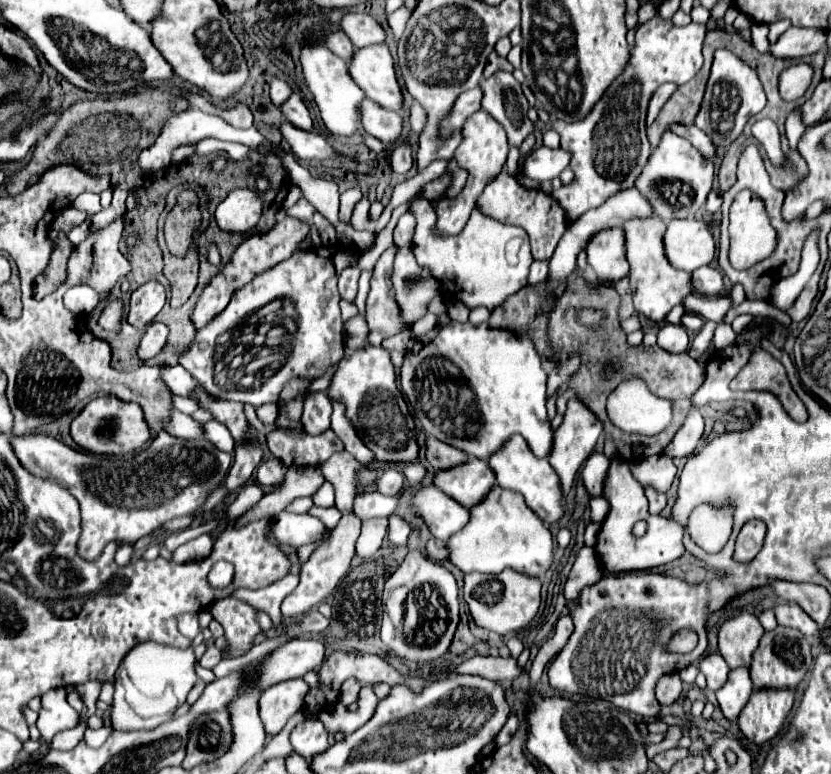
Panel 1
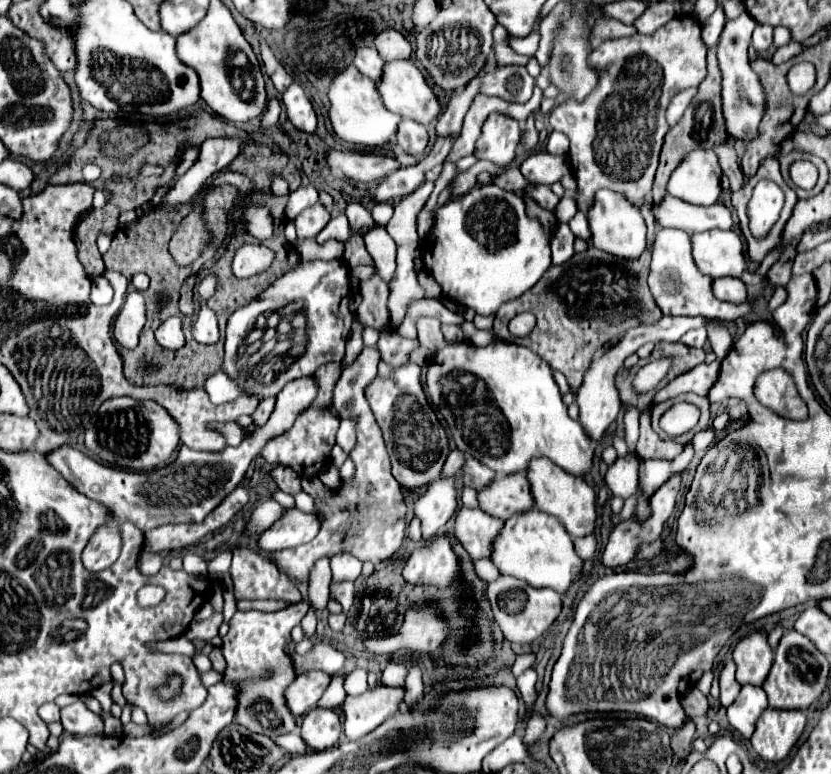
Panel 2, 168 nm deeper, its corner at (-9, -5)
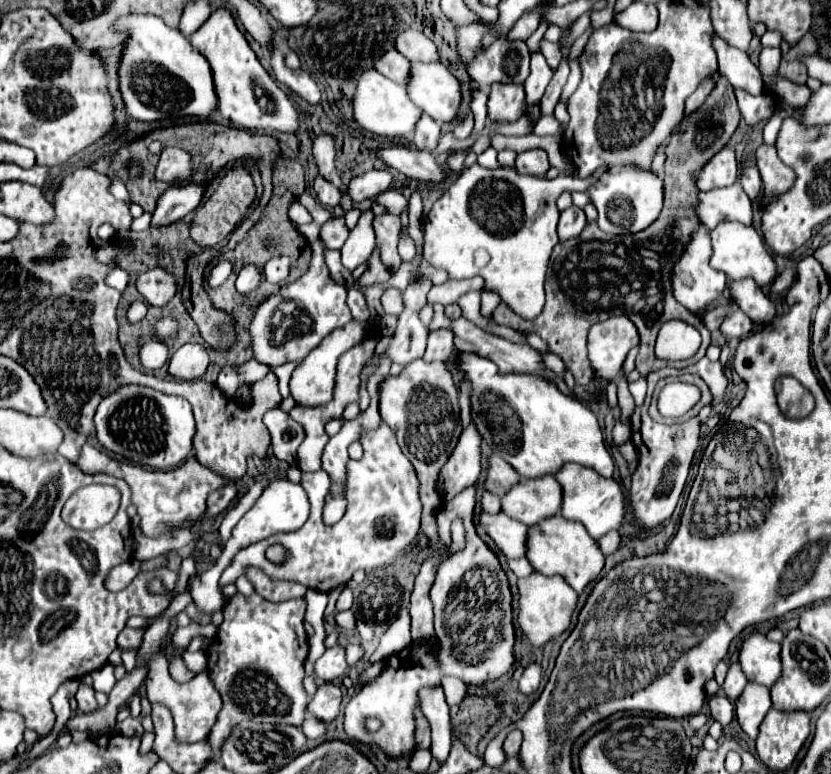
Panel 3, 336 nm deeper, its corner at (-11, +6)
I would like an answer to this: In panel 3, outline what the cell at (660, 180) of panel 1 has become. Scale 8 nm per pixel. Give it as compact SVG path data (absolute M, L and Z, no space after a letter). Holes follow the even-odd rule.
M725 146L703 168L699 168L693 178L699 190L709 190L717 186L731 186L738 175L736 154L729 146Z

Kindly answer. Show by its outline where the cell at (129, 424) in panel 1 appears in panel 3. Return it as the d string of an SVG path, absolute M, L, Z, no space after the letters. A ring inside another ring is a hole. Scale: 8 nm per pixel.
M127 384L103 398L95 414L95 436L103 448L131 462L151 468L175 468L191 454L195 420L191 404L181 396L169 396L147 386Z

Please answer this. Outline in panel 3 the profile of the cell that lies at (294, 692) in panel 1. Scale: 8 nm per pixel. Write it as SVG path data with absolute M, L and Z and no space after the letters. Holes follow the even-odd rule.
M341 646L327 648L325 654L313 666L313 676L321 682L333 682L335 678L339 680L347 672L349 672L349 666L345 662L345 650Z

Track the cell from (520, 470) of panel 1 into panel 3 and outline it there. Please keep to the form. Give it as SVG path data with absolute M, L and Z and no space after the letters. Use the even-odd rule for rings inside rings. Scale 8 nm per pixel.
M567 462L555 472L557 482L563 488L563 504L561 504L561 514L569 520L581 522L589 536L599 538L609 530L617 530L623 516L625 516L625 496L621 486L613 478L603 478L601 474L593 472L591 468Z

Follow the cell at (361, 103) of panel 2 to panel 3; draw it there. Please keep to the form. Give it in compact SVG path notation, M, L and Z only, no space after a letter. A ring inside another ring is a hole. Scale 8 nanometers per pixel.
M367 68L357 78L357 88L351 98L353 120L367 132L379 136L409 136L421 116L421 110L405 96L405 86L381 76L374 68Z

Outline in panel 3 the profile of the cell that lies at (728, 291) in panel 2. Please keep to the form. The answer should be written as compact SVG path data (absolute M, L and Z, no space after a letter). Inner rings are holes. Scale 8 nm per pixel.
M731 280L729 282L729 296L739 304L739 308L759 324L769 324L769 320L775 316L775 306L769 300L767 294L761 292L761 288L755 284L755 280Z

